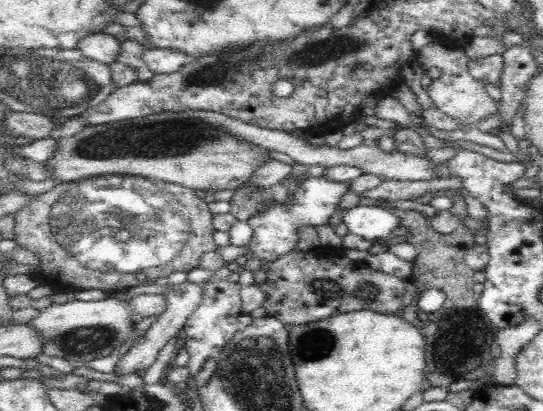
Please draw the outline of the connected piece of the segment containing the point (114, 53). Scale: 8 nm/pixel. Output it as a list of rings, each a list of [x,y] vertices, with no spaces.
[[[108,33],[92,34],[80,40],[78,49],[92,60],[111,65],[117,62],[122,52],[122,39]]]

